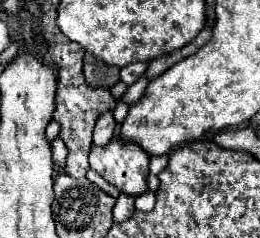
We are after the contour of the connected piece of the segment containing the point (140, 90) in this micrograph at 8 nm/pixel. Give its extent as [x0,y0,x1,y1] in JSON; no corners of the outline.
[123,75,149,105]

